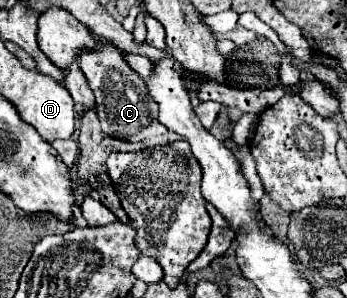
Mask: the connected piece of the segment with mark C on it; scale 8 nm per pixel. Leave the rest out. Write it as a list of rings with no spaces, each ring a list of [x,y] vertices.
[[[96,40],[92,52],[80,52],[80,68],[96,96],[96,110],[104,134],[128,142],[140,142],[168,132],[164,124],[156,120],[156,102],[148,96],[144,78],[130,68],[114,44]]]

